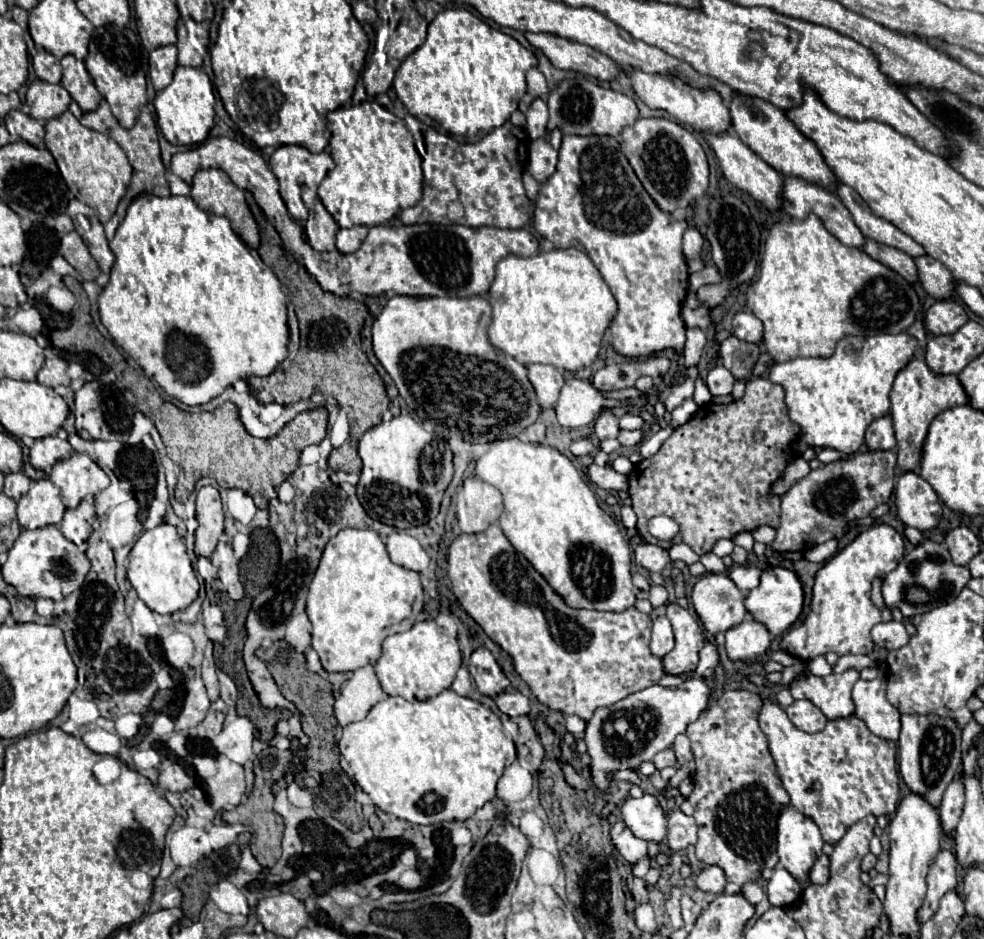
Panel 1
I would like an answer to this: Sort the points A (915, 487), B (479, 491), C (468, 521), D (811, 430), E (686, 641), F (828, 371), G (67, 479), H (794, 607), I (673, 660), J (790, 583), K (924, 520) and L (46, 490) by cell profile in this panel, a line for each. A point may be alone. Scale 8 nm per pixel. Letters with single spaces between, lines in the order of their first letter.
A K
B C
D F
E I
G
H J
L

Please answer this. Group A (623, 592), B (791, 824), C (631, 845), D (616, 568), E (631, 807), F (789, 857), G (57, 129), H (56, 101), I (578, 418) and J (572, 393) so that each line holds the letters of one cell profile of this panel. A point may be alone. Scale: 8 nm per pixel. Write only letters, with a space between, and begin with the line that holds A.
A D
B F
C
E
G
H
I J

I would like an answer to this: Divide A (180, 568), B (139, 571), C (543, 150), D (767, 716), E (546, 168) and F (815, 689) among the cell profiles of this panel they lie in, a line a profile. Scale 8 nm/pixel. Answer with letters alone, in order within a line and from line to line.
A B
C E
D
F

